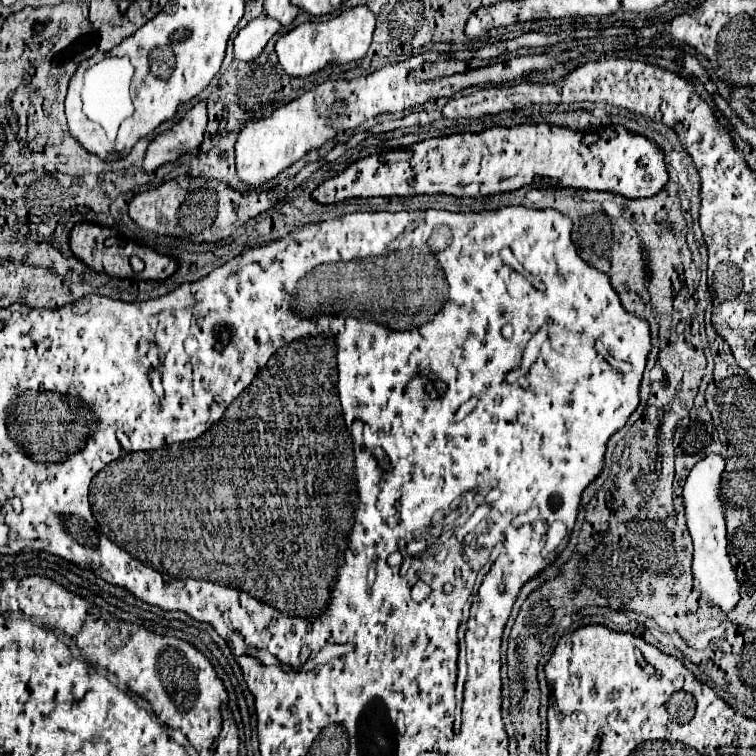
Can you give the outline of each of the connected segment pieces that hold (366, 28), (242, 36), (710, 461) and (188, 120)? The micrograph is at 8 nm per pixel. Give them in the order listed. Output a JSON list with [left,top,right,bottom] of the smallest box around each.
[[276,5,376,77],[234,15,280,61],[684,455,740,613],[142,103,206,171]]

